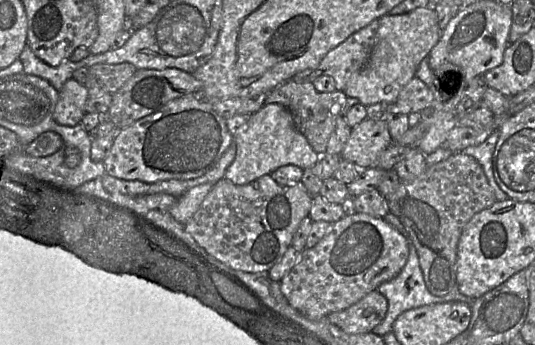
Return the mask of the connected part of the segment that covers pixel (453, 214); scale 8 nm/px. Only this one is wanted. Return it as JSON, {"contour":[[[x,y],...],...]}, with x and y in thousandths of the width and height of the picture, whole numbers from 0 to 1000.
{"contour":[[[858,441],[817,475],[800,481],[774,525],[748,530],[723,580],[727,614],[740,623],[755,652],[778,719],[793,814],[802,846],[813,858],[836,855],[852,820],[854,716],[860,684],[879,635],[897,612],[929,586],[899,478],[882,455]]]}

